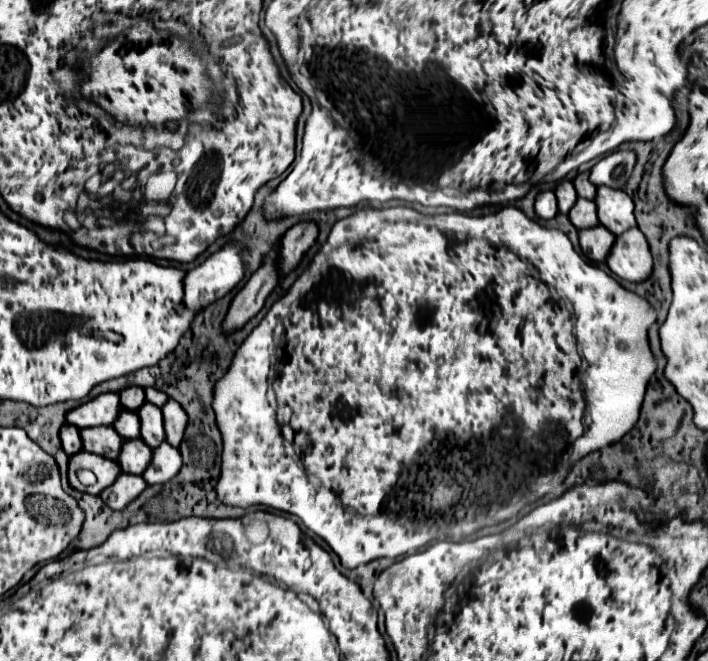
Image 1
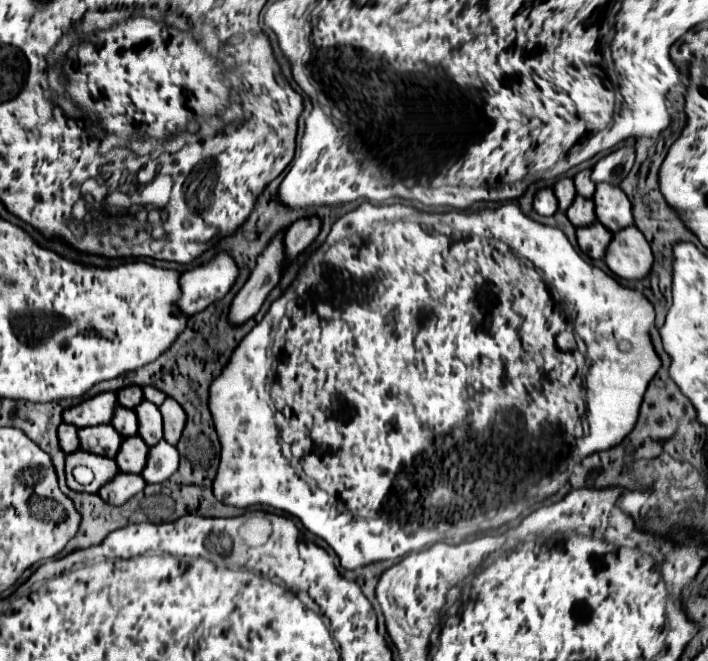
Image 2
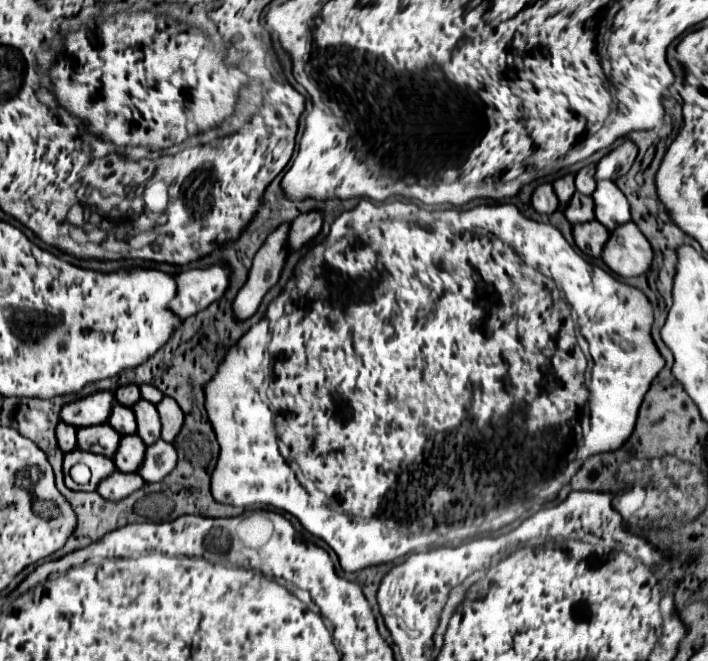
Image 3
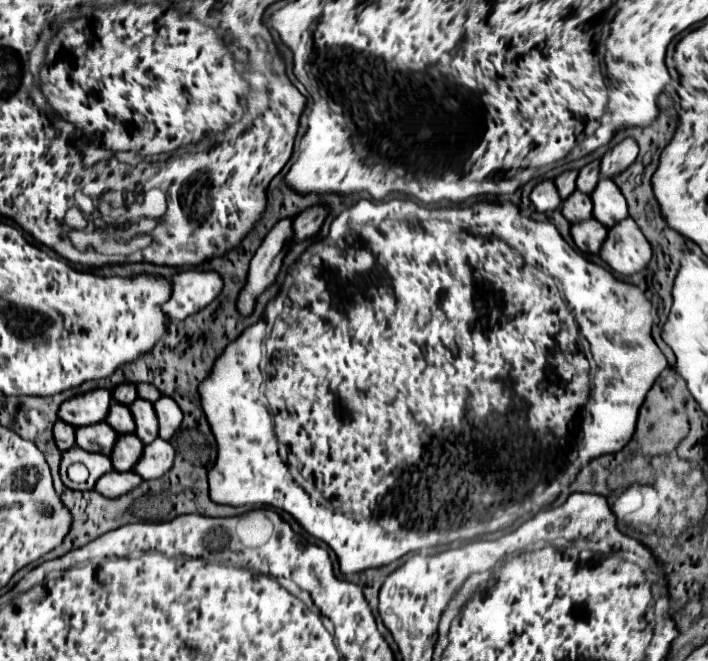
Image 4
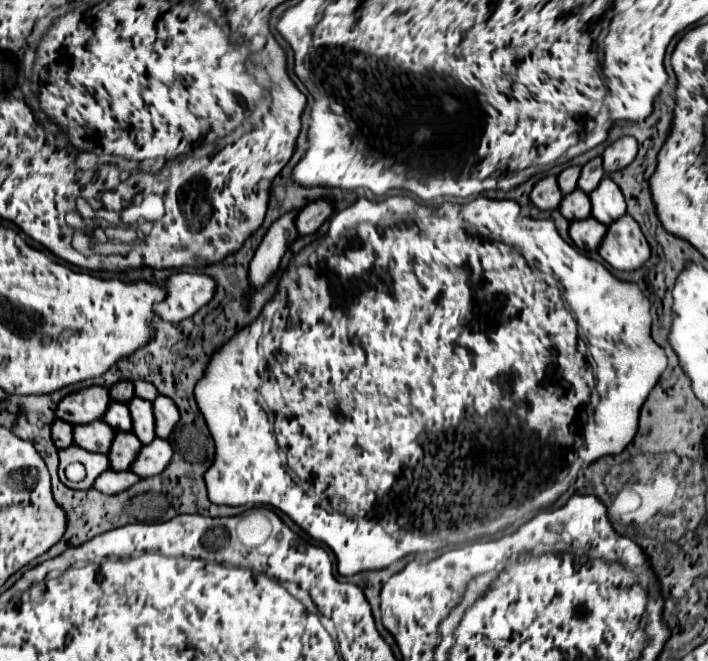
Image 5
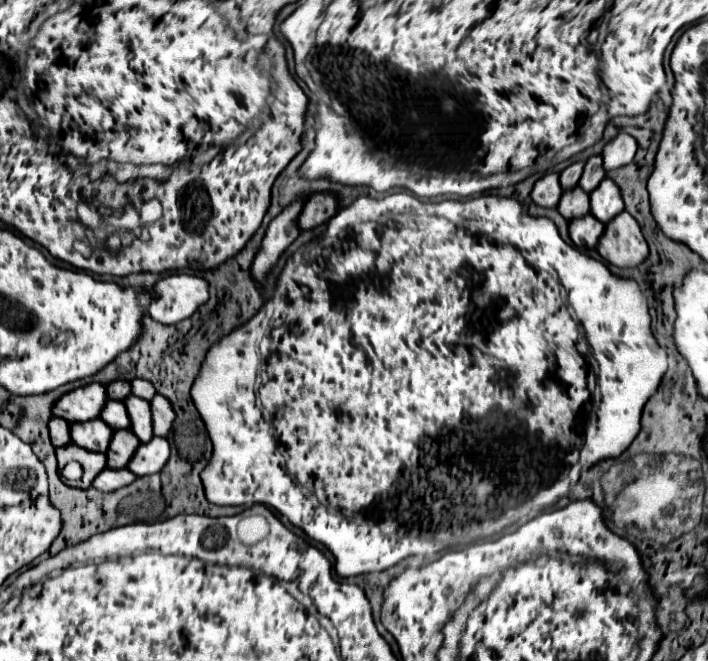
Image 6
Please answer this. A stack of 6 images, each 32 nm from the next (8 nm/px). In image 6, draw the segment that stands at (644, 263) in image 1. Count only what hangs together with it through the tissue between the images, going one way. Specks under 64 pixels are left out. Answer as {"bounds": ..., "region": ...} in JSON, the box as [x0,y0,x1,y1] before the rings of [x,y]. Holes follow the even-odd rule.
{"bounds":[596,212,648,268],"region":[[[622,212],[612,224],[606,224],[606,232],[596,250],[606,262],[618,268],[636,268],[648,258],[648,244],[638,222],[628,212]]]}

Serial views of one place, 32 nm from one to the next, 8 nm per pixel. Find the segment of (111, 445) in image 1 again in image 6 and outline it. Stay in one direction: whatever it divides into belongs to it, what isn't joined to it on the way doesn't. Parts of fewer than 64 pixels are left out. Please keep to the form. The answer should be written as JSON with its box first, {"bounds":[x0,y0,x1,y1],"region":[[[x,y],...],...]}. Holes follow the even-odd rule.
{"bounds":[72,420,114,452],"region":[[[92,420],[92,424],[72,424],[72,442],[90,450],[106,452],[110,446],[114,430],[104,424],[104,420]]]}

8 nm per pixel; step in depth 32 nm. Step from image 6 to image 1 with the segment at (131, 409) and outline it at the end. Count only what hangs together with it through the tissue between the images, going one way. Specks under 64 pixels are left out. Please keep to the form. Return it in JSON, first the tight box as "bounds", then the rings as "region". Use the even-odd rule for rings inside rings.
{"bounds":[138,402,166,448],"region":[[[146,402],[144,408],[140,408],[138,416],[140,416],[140,436],[142,436],[142,440],[150,448],[158,448],[166,440],[162,410],[156,408],[154,404]]]}

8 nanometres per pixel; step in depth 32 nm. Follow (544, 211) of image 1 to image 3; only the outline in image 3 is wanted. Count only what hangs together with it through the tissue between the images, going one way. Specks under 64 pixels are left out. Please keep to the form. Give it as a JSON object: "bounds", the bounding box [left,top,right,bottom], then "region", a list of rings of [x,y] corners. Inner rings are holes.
{"bounds":[532,184,558,214],"region":[[[544,184],[536,188],[536,192],[532,194],[532,206],[538,214],[552,214],[558,210],[558,200],[552,184]]]}

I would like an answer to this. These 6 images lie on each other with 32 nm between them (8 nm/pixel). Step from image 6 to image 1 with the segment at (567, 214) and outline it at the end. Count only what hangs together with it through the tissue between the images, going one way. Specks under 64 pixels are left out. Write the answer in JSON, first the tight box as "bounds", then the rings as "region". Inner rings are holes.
{"bounds":[568,200,598,230],"region":[[[580,200],[578,204],[572,208],[572,212],[568,214],[570,222],[578,228],[578,230],[588,230],[588,228],[596,228],[598,222],[598,212],[596,212],[596,204],[592,200]]]}

